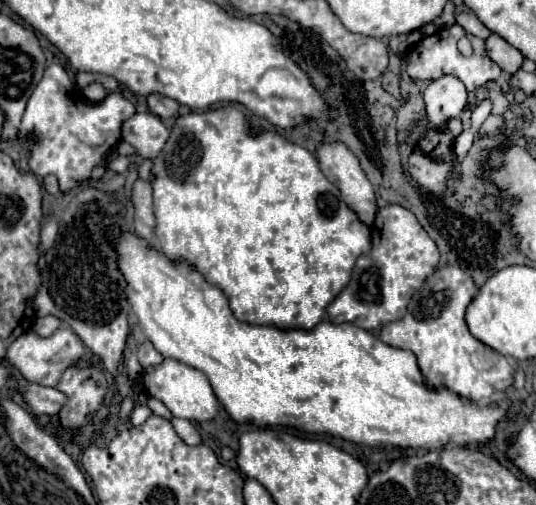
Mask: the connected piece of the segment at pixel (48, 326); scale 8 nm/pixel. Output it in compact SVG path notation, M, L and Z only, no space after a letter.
M39 317L35 323L33 323L33 333L39 333L41 337L51 337L51 333L55 333L55 329L59 329L59 325L63 325L57 317Z

